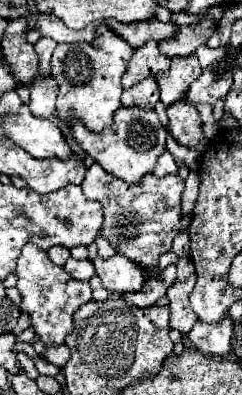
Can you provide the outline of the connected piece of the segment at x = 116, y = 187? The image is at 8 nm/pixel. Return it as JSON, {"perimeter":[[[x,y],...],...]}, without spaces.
{"perimeter":[[[93,162],[87,170],[87,176],[81,184],[83,192],[91,200],[99,200],[103,204],[105,220],[101,228],[101,236],[107,236],[117,252],[137,262],[149,278],[161,276],[157,272],[159,258],[171,250],[171,242],[179,232],[181,220],[181,192],[185,182],[179,174],[157,178],[153,174],[145,176],[141,184],[127,184],[119,178],[113,178],[105,172],[97,162]]]}

